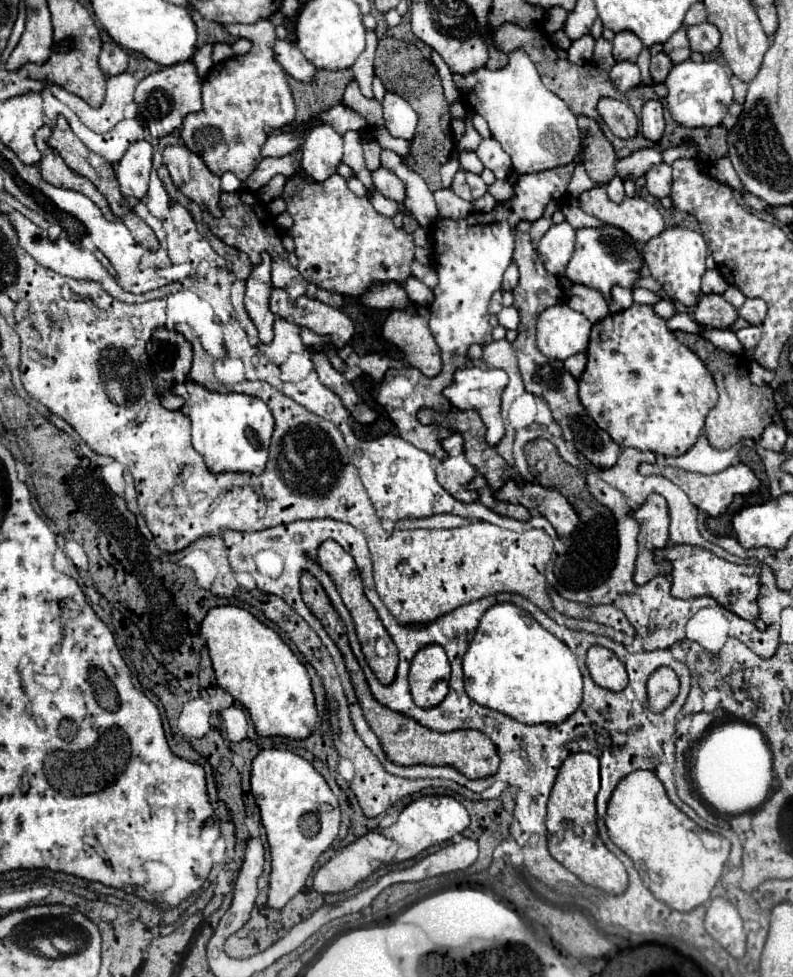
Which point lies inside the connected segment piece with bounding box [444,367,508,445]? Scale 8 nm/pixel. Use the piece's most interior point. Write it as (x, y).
(475, 388)

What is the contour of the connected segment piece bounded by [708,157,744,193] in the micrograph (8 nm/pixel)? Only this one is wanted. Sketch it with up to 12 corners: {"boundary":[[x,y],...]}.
{"boundary":[[728,157],[710,167],[710,177],[742,193],[742,183]]}

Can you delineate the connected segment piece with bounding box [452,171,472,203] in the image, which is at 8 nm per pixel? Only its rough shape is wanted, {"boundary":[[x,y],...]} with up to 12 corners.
{"boundary":[[458,171],[452,181],[452,191],[472,203],[464,171]]}

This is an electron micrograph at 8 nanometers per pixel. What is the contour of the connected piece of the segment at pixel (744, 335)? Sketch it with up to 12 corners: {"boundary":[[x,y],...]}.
{"boundary":[[756,325],[736,331],[746,349],[756,347],[762,329]]}

